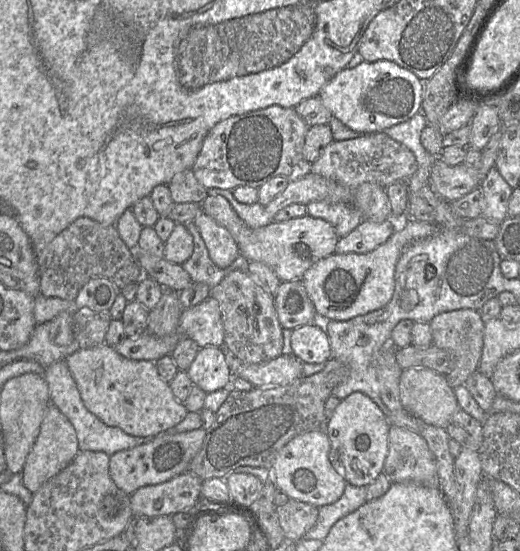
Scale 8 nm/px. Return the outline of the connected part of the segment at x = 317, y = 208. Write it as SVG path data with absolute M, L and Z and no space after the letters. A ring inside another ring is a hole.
M321 200L306 206L308 215L329 222L339 238L349 234L364 220L359 210L345 203Z

